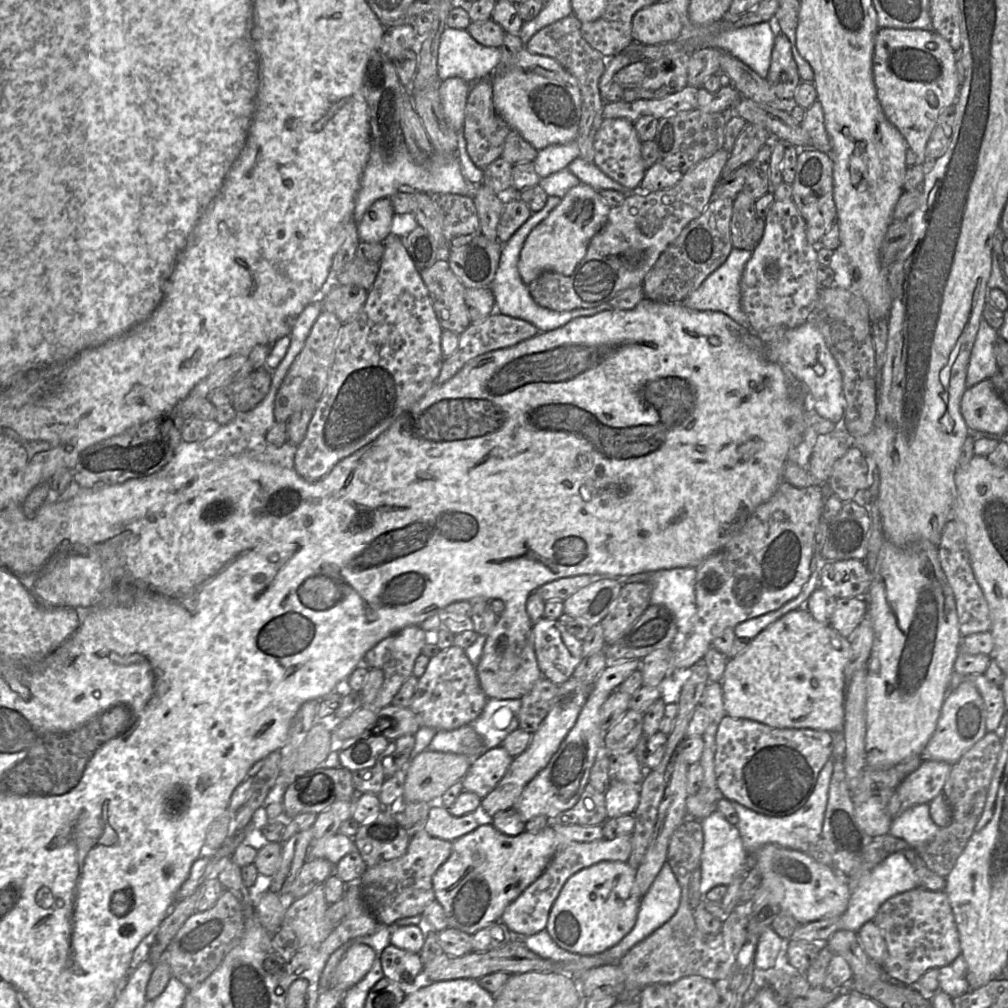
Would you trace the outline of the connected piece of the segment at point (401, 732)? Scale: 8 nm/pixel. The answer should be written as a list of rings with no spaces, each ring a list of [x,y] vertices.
[[[393,704],[377,710],[378,721],[372,728],[389,741],[405,735],[415,735],[420,728],[417,717],[410,707],[399,707]]]

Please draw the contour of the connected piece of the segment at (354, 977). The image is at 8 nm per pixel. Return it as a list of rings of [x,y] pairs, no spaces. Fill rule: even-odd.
[[[352,945],[335,969],[332,987],[346,991],[357,984],[370,971],[375,958],[376,952],[369,945]]]

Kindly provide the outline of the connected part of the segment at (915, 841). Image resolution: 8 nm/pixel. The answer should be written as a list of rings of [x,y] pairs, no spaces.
[[[919,804],[894,818],[888,834],[905,840],[916,849],[932,840],[939,829],[930,816],[929,804]]]

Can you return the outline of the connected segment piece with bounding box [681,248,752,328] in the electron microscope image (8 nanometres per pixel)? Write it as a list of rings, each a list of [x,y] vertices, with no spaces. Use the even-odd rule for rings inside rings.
[[[733,248],[726,261],[681,303],[694,310],[722,312],[750,328],[741,307],[740,281],[751,255],[751,251]]]

